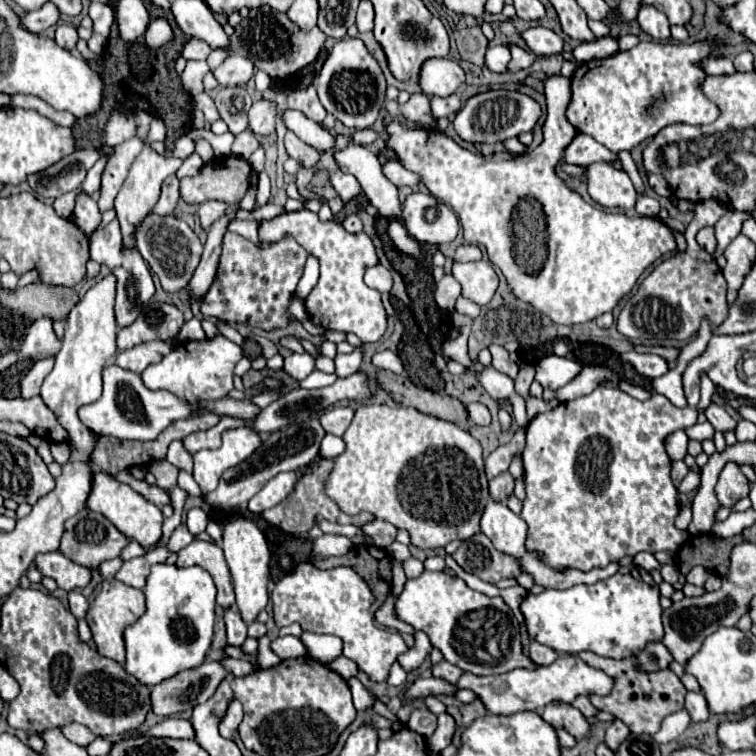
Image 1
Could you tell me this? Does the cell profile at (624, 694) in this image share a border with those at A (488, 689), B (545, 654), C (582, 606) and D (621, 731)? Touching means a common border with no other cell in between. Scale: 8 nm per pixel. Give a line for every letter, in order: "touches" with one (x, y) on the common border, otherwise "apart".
A: touches (599, 670)
B: apart
C: touches (603, 656)
D: touches (624, 723)

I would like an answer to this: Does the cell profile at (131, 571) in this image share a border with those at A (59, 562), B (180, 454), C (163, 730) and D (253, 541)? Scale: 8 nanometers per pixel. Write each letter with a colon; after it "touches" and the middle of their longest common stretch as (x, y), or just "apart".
A: apart
B: apart
C: apart
D: apart

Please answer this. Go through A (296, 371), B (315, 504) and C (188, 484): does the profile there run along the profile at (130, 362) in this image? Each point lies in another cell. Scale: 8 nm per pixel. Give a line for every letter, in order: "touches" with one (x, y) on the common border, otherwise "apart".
A: apart
B: apart
C: apart

